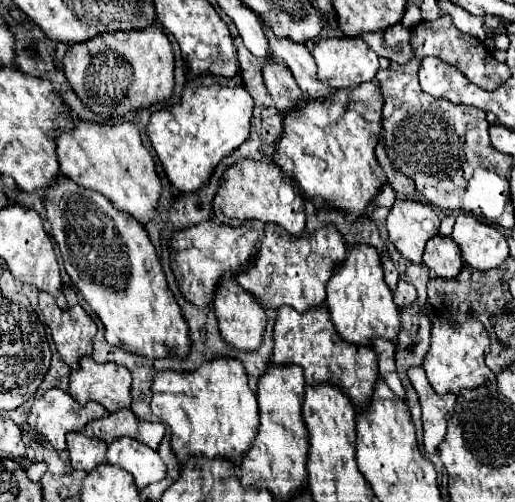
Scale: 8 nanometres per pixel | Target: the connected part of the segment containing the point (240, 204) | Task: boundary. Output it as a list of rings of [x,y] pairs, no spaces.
[[[245,161],[227,169],[225,179],[221,183],[221,191],[213,201],[213,215],[217,223],[223,225],[235,223],[229,227],[241,227],[245,221],[253,221],[253,219],[261,223],[275,223],[295,237],[305,231],[303,199],[305,197],[301,197],[293,179],[289,179],[275,163]]]

